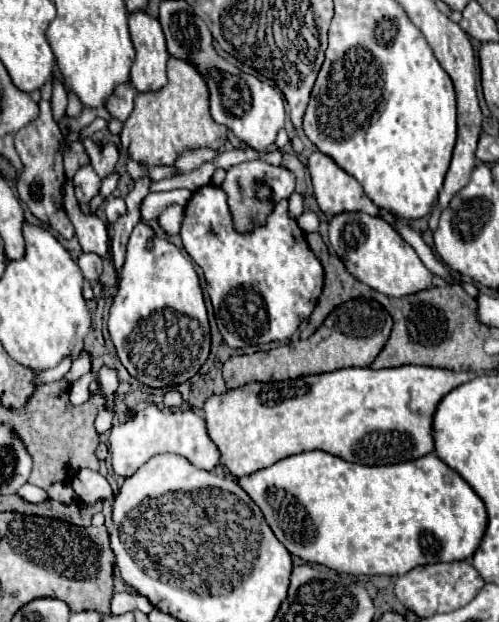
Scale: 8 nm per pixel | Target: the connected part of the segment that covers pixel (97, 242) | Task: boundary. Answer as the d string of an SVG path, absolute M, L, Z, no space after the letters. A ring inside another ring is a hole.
M67 179L63 192L63 205L69 221L75 227L75 235L79 245L87 253L105 255L107 253L107 225L97 215L85 215L82 211L74 192L72 180Z

